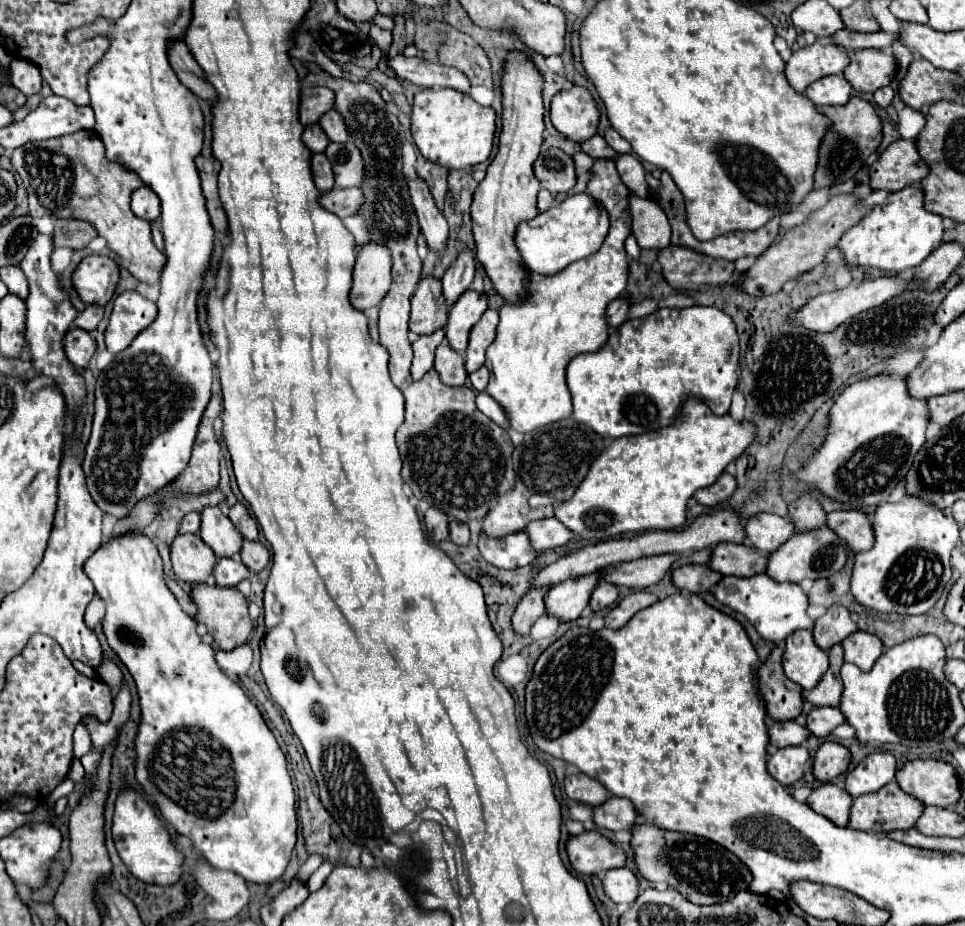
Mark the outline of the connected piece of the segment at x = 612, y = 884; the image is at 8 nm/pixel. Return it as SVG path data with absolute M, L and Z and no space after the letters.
M628 867L610 869L604 877L604 891L614 903L634 903L638 889L640 881Z

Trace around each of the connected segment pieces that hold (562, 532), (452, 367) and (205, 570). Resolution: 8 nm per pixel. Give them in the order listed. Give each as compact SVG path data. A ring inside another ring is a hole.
M556 517L542 519L542 521L532 521L526 527L526 531L528 531L530 541L532 541L536 551L562 547L562 545L566 545L574 537L574 533L568 531Z
M446 343L438 347L436 351L436 361L434 361L434 369L440 373L442 383L452 385L452 387L460 387L466 383L466 367L464 367L464 357L460 353L456 353L452 347L448 347Z
M178 535L170 547L170 555L176 577L188 585L204 583L214 571L216 555L200 535Z

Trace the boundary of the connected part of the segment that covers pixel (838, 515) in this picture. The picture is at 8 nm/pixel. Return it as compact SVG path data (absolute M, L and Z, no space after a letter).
M834 511L828 513L828 527L834 529L848 545L850 551L860 553L874 545L874 529L862 511Z

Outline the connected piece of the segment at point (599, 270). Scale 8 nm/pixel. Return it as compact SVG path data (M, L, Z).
M596 159L592 167L594 177L590 179L586 193L592 199L598 199L602 207L610 213L610 233L602 247L572 265L568 265L564 271L550 275L542 281L530 283L530 299L526 299L520 305L502 305L500 309L500 323L496 329L496 339L486 351L486 367L490 371L490 383L486 387L486 393L492 395L492 399L498 399L502 403L502 409L506 411L506 417L510 419L510 429L518 433L530 433L542 425L550 425L554 421L562 421L572 415L572 399L570 391L566 387L566 365L570 359L574 359L580 353L598 351L606 339L608 339L608 323L606 323L606 305L622 295L626 289L628 279L628 257L624 251L624 241L630 235L630 213L628 213L628 195L630 191L620 181L614 161L608 159Z

